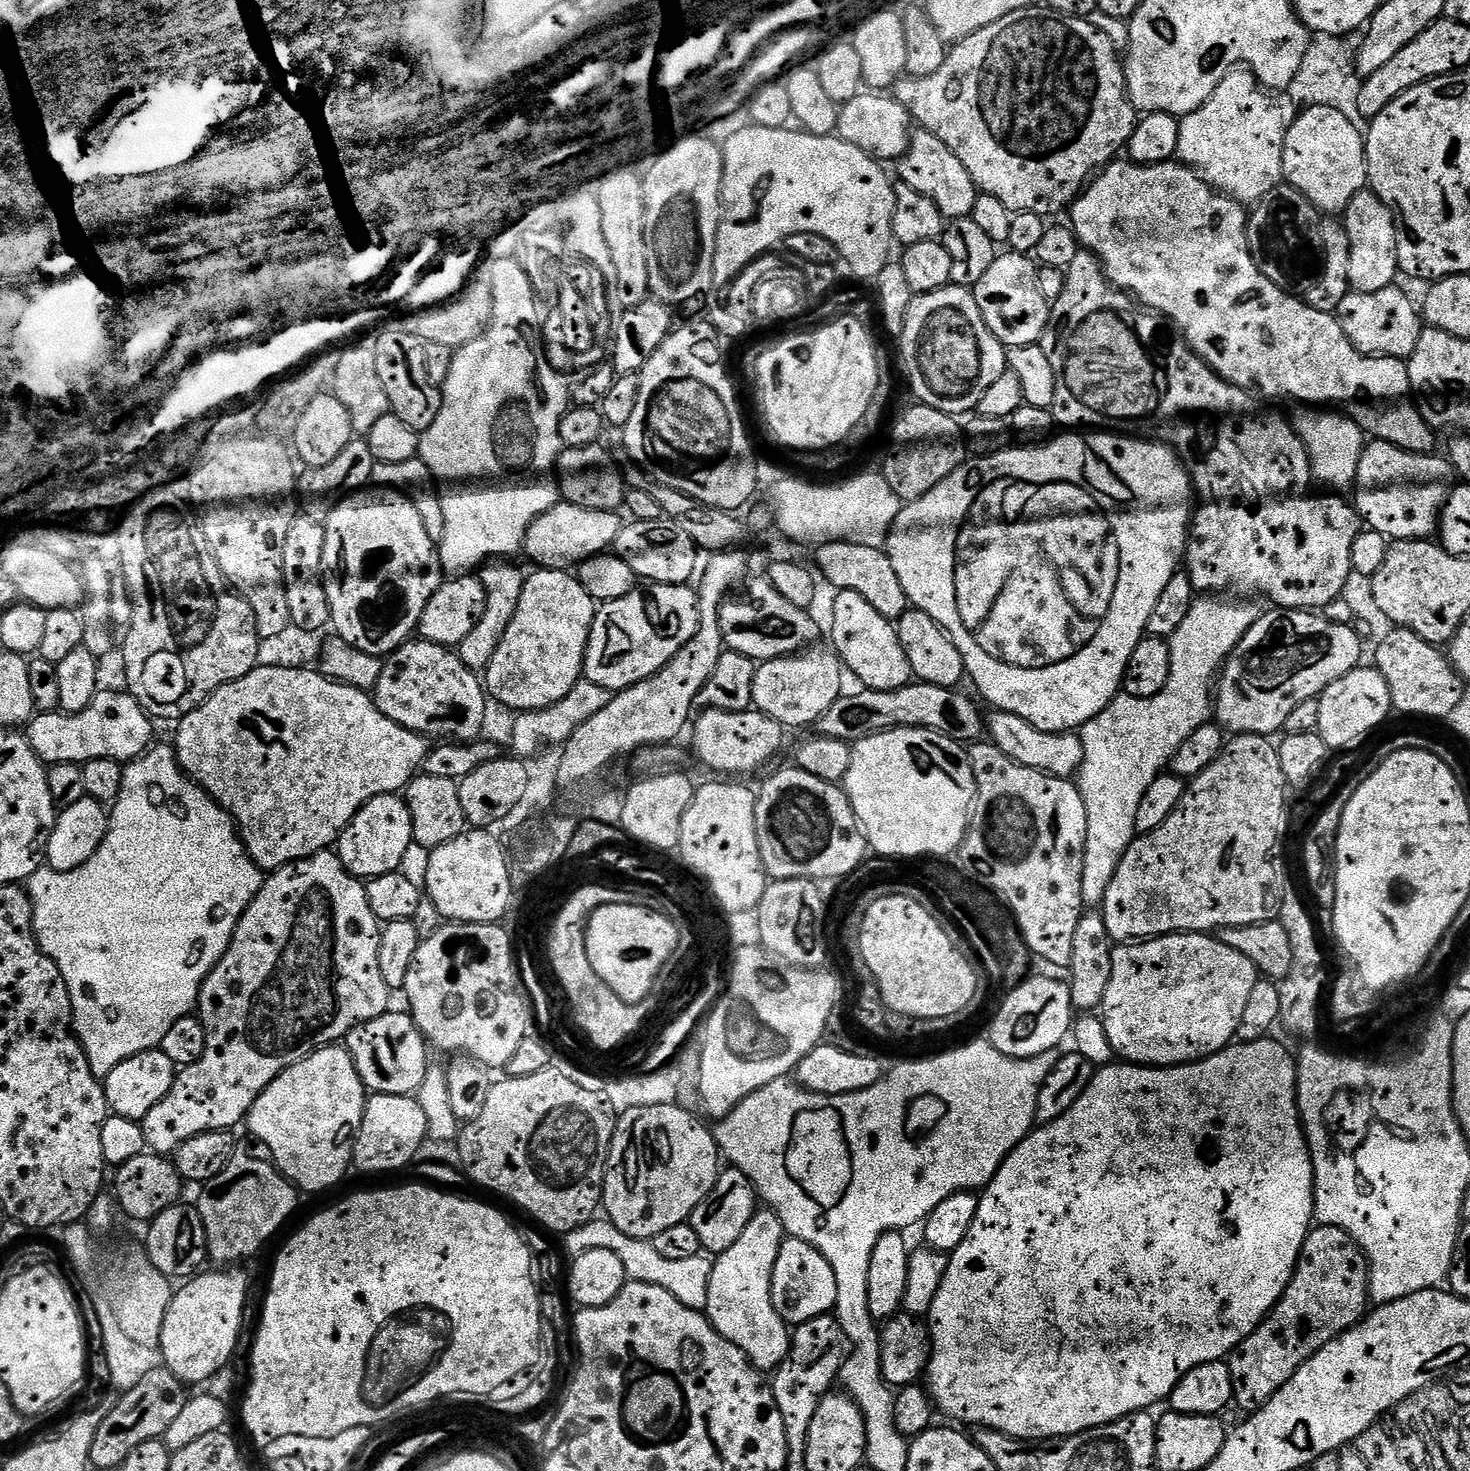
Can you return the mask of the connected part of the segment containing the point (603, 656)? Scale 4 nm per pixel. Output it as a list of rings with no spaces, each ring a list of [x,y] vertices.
[[[653,584],[626,594],[626,598],[610,600],[599,605],[590,630],[588,649],[584,655],[583,679],[604,687],[615,694],[634,686],[662,670],[694,638],[700,628],[700,597],[688,584]]]

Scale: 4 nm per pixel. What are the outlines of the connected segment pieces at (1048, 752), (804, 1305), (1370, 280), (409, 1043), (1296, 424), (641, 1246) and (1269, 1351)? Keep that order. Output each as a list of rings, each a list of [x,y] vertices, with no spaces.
[[[993,711],[986,720],[986,732],[991,743],[1006,754],[1014,762],[1018,762],[1027,768],[1033,768],[1039,772],[1044,772],[1047,776],[1062,776],[1072,778],[1077,775],[1082,766],[1084,757],[1084,747],[1079,735],[1075,731],[1071,732],[1047,732],[1038,730],[1026,718],[1018,718],[1018,714],[1009,712]]]
[[[785,1238],[782,1250],[778,1250],[778,1262],[774,1262],[772,1301],[774,1310],[778,1310],[784,1323],[789,1326],[829,1315],[836,1306],[836,1283],[830,1262],[826,1262],[826,1258],[814,1246],[801,1240]]]
[[[1365,190],[1354,194],[1350,206],[1342,214],[1342,223],[1350,238],[1350,289],[1362,294],[1374,294],[1374,290],[1386,290],[1397,283],[1398,250],[1396,249],[1396,219],[1391,210],[1376,197],[1375,192]]]
[[[389,1010],[369,1023],[357,1024],[345,1036],[344,1046],[355,1062],[364,1087],[371,1093],[413,1095],[426,1078],[430,1061],[430,1045],[407,1011]]]
[[[1312,406],[1297,407],[1296,413],[1291,413],[1290,423],[1300,435],[1300,441],[1306,446],[1308,457],[1312,463],[1312,474],[1317,481],[1329,484],[1329,489],[1351,489],[1356,483],[1358,462],[1362,462],[1366,434],[1350,419],[1347,414],[1336,410],[1317,410]]]
[[[593,1218],[589,1224],[578,1226],[573,1232],[567,1233],[563,1240],[569,1257],[581,1256],[586,1250],[610,1250],[613,1254],[618,1254],[618,1258],[622,1258],[622,1266],[629,1280],[646,1282],[650,1286],[662,1286],[662,1290],[670,1290],[670,1294],[674,1294],[674,1298],[678,1298],[682,1306],[695,1312],[704,1312],[708,1307],[708,1287],[713,1261],[707,1255],[671,1260],[658,1254],[651,1240],[630,1238],[630,1234],[622,1234],[618,1226],[614,1226],[606,1218]]]
[[[1329,1224],[1313,1227],[1304,1240],[1300,1260],[1296,1264],[1296,1273],[1286,1286],[1284,1297],[1274,1305],[1268,1317],[1233,1350],[1231,1356],[1227,1357],[1235,1407],[1240,1407],[1244,1414],[1251,1414],[1266,1406],[1273,1394],[1282,1386],[1286,1386],[1286,1382],[1294,1378],[1294,1374],[1308,1359],[1318,1354],[1322,1346],[1360,1323],[1369,1308],[1368,1259],[1364,1252],[1354,1242],[1354,1238],[1346,1234],[1346,1230]]]

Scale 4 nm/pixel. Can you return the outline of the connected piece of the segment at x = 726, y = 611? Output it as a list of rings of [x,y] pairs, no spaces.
[[[760,578],[760,580],[749,579],[746,584],[747,592],[748,597],[745,600],[732,598],[720,608],[722,638],[731,651],[746,654],[751,660],[763,662],[765,660],[776,660],[779,656],[799,654],[819,641],[816,639],[820,636],[820,628],[816,625],[815,618],[811,616],[813,613],[807,608],[799,608],[793,606],[791,602],[786,602],[786,598],[782,598],[782,594],[778,594],[778,590],[774,590],[774,586],[767,578]]]

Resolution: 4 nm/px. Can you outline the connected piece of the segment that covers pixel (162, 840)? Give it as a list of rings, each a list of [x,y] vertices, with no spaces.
[[[158,744],[149,747],[144,755],[124,764],[122,790],[115,804],[111,805],[108,833],[102,846],[98,846],[94,858],[69,872],[55,872],[52,868],[41,866],[26,882],[26,891],[32,900],[32,931],[36,933],[40,949],[55,962],[58,970],[62,970],[62,978],[66,978],[66,986],[72,999],[74,1035],[84,1047],[92,1073],[101,1078],[108,1076],[110,1070],[114,1070],[114,1066],[118,1066],[126,1058],[159,1049],[170,1026],[174,1026],[178,1018],[186,1018],[197,1011],[201,984],[211,974],[213,966],[228,953],[232,935],[242,914],[266,879],[265,873],[252,861],[246,846],[240,840],[232,815],[181,768],[175,751],[169,745],[167,748],[164,744]]]

